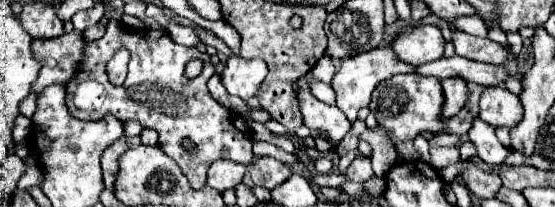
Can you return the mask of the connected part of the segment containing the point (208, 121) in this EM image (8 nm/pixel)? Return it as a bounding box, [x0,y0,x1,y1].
[67,20,255,190]

